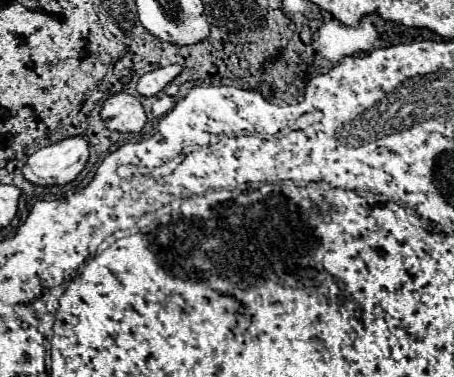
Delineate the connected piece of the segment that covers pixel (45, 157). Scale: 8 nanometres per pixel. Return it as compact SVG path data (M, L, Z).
M68 136L52 146L34 152L22 168L26 180L40 186L66 184L74 180L86 166L90 142L86 136Z

